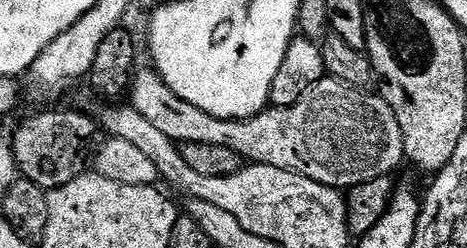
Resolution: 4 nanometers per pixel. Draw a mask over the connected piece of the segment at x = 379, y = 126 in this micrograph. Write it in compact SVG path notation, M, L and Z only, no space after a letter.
M140 68L130 78L129 103L170 141L225 147L244 162L288 169L340 191L378 177L391 177L394 169L404 164L397 115L383 97L366 88L354 89L349 83L324 75L289 107L267 107L245 121L226 121L201 111L201 107L193 107L193 103L185 103L185 99L169 91L154 68L146 68Z

